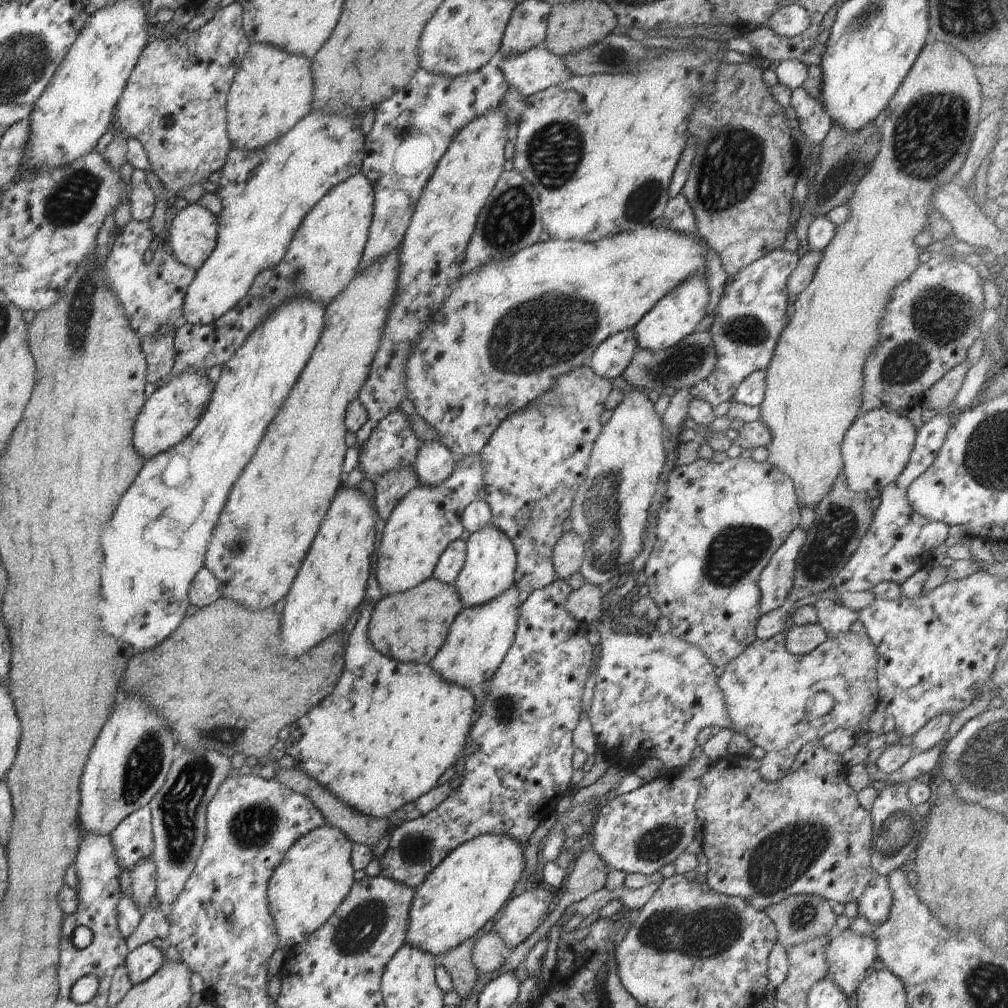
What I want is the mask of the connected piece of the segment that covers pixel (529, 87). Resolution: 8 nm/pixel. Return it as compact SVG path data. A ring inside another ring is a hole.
M540 45L519 55L502 59L498 68L503 72L509 86L525 97L560 86L572 76L561 56Z

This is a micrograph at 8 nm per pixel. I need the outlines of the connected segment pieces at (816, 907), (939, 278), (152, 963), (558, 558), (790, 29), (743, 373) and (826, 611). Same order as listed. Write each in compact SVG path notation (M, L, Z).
M792 895L776 904L766 907L764 912L770 917L777 930L777 942L785 949L807 940L830 935L837 930L833 903L820 895Z
M946 252L940 254L933 254L928 262L920 263L919 267L906 279L900 281L891 292L888 298L887 307L884 311L883 319L879 328L880 340L873 348L873 351L868 355L863 366L863 391L861 392L862 404L860 405L860 414L871 411L872 409L879 409L880 407L897 412L898 414L905 414L914 406L920 405L924 396L924 392L931 386L934 386L949 370L967 360L968 348L974 344L974 341L982 334L980 332L980 320L982 312L984 312L984 279L978 275L978 271L973 266L962 260L951 259Z
M146 943L133 951L129 951L125 960L125 967L133 985L140 984L156 974L166 962L164 951L156 948L152 943Z
M574 531L560 537L553 548L552 562L558 579L565 581L580 570L585 555L585 544Z
M800 4L780 7L772 15L769 26L781 37L795 37L802 34L811 24L809 12Z
M776 249L729 277L710 327L716 349L716 368L707 379L690 388L692 399L705 400L712 406L732 402L746 376L768 368L781 332L789 321L786 316L790 296L787 282L798 261L796 252Z
M829 599L820 600L814 606L819 623L830 637L846 635L850 631L850 626L859 619L856 611Z

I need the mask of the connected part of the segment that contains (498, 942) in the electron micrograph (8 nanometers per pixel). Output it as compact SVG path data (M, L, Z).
M492 928L488 932L483 932L473 944L472 962L480 976L493 974L504 964L511 952L497 930Z

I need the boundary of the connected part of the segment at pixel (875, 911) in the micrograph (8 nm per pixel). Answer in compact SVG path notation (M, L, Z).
M874 874L864 894L857 901L859 905L857 914L867 918L874 927L880 926L888 920L892 899L888 879Z

